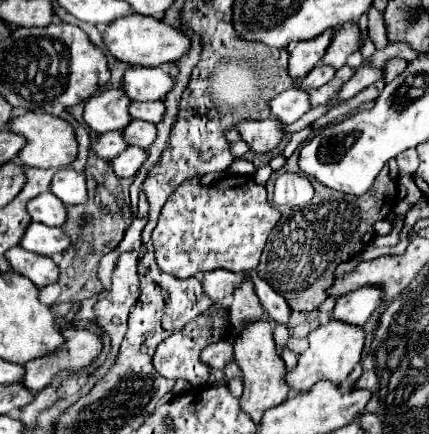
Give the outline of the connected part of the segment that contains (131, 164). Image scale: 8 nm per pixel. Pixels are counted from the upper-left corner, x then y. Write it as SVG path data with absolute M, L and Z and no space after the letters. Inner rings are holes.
M129 146L123 154L117 156L117 160L113 158L111 164L113 164L113 170L119 178L131 178L137 174L137 170L141 168L141 164L147 160L147 150L141 150L141 148L133 148Z

